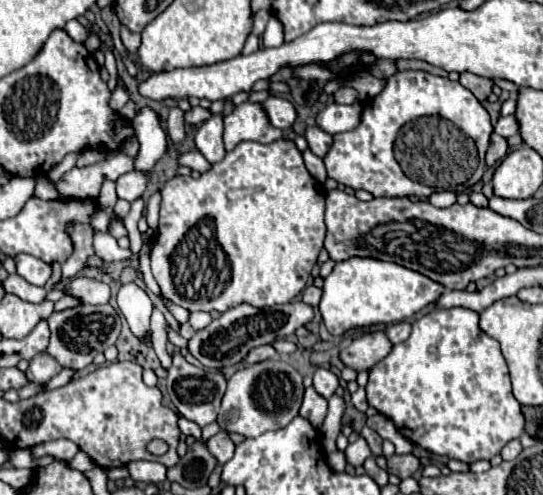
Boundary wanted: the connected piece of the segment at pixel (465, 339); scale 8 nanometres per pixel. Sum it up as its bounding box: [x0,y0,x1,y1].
[366,308,524,464]

